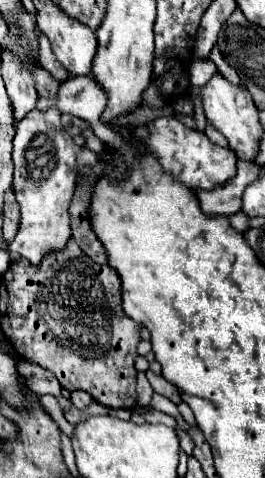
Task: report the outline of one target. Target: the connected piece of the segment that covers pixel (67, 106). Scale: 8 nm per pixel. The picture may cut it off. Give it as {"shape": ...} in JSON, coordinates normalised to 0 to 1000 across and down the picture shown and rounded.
{"shape":[[[257,161],[257,165],[226,178],[226,186],[219,186],[219,195],[211,195],[204,207],[196,207],[196,203],[151,203],[143,215],[136,215],[136,228],[143,228],[143,232],[174,232],[174,228],[189,228],[189,224],[211,224],[226,236],[264,236],[264,241],[287,241],[287,245],[332,253],[377,295],[392,295],[400,303],[430,308],[475,337],[498,337],[498,333],[506,333],[506,312],[498,312],[445,278],[430,278],[415,266],[392,266],[392,262],[385,262],[377,236],[385,236],[392,224],[400,224],[400,203],[392,203],[392,190],[347,169],[347,161]]]}

